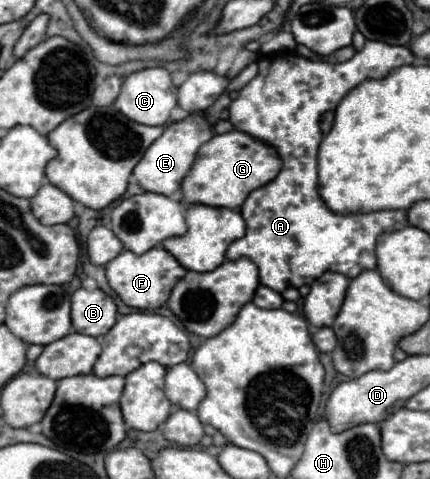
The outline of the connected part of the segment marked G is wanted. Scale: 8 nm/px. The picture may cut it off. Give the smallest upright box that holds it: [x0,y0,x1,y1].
[181,130,281,210]

